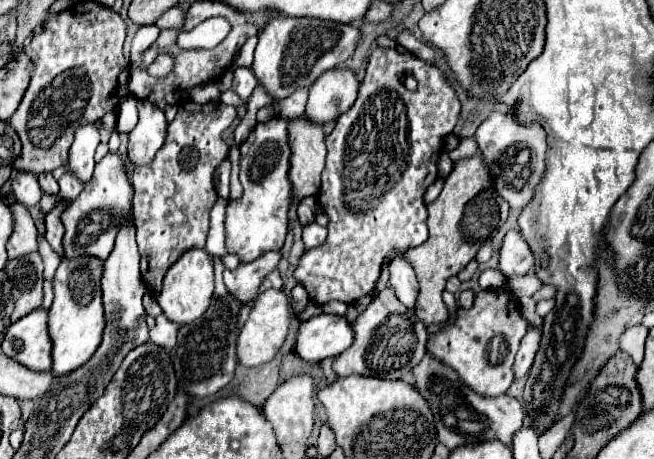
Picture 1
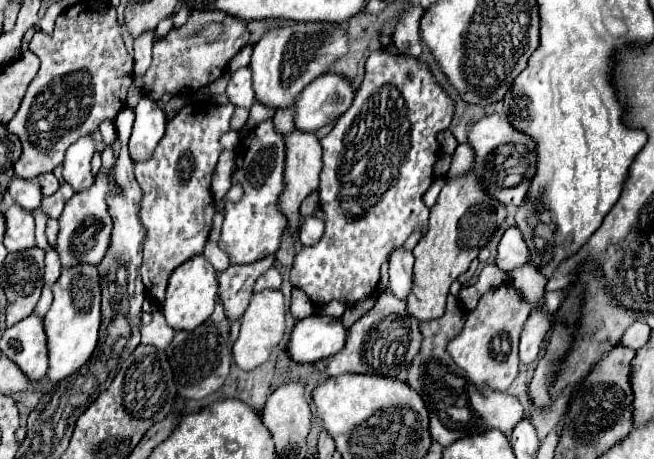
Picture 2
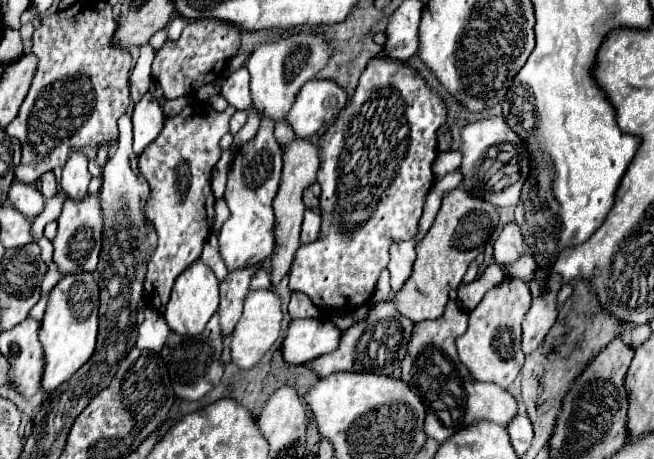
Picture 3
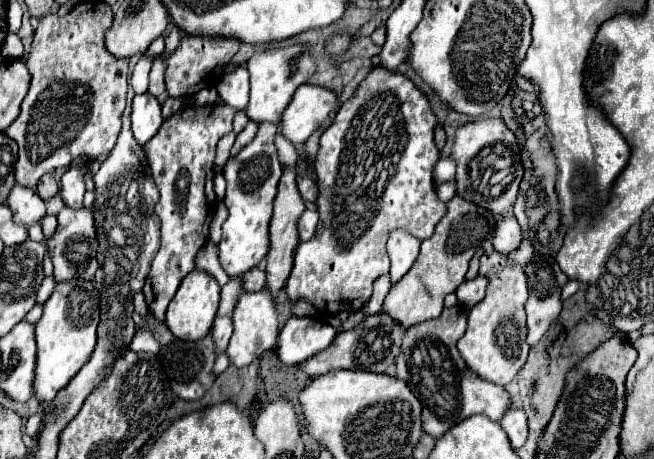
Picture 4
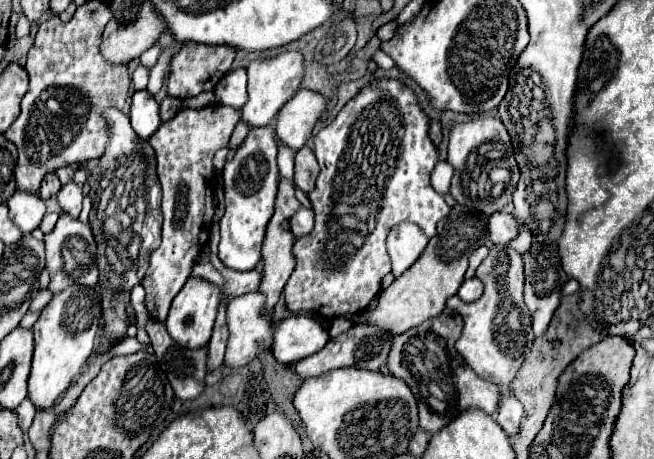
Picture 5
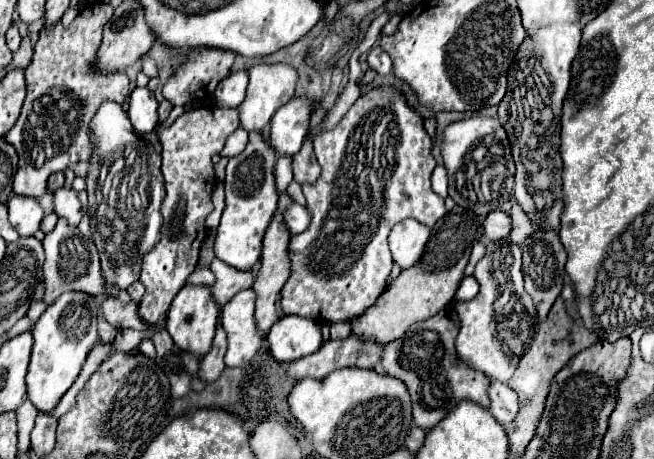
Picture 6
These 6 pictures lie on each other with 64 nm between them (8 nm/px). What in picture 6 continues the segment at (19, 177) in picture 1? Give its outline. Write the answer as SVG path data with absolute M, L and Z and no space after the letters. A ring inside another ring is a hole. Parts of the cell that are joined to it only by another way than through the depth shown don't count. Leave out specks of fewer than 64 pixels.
M10 196L8 200L10 210L10 224L18 230L20 236L34 236L40 228L40 220L44 218L44 210L38 200L28 196Z

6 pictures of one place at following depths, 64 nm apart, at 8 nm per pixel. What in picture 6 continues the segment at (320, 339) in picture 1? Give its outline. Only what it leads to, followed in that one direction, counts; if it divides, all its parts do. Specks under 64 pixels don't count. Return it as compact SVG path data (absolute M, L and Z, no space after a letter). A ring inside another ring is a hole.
M284 316L268 332L268 350L282 364L314 354L322 344L320 322L304 316Z

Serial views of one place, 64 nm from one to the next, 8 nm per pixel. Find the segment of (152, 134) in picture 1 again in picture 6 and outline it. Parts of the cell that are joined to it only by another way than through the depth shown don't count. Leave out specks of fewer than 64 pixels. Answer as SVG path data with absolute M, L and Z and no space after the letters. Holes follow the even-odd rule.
M134 88L130 94L128 116L136 132L146 134L158 126L158 102L148 88Z

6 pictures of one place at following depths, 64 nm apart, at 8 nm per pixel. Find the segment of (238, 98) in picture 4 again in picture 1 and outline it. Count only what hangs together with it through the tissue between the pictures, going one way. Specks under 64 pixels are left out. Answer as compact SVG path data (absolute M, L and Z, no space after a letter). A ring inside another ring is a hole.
M236 68L236 70L234 70L232 90L234 90L240 98L248 100L256 86L258 86L258 80L256 80L256 76L254 76L252 68Z

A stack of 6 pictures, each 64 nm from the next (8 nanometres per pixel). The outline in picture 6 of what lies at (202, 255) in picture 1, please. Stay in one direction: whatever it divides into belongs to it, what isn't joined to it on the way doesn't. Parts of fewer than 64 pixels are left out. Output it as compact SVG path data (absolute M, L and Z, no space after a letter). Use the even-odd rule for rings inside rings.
M186 284L172 300L168 320L166 320L166 330L170 332L170 336L178 348L194 352L196 356L204 356L212 346L218 314L220 314L220 306L216 304L216 300L212 300L212 292L208 286Z

